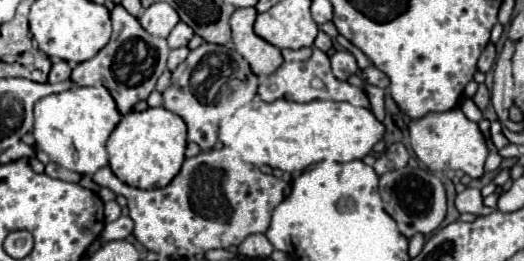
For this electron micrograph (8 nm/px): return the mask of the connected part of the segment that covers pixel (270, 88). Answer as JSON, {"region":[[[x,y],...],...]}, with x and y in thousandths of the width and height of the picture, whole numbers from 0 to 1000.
{"region":[[[605,180],[597,188],[597,211],[586,234],[559,234],[559,241],[544,234],[521,287],[498,295],[494,364],[498,364],[502,387],[552,379],[552,387],[563,387],[563,395],[590,395],[590,387],[601,387],[601,379],[632,379],[632,387],[662,387],[677,410],[708,418],[704,379],[700,379],[693,341],[674,333],[662,310],[647,310],[647,303],[635,295],[624,203],[609,195]]]}

